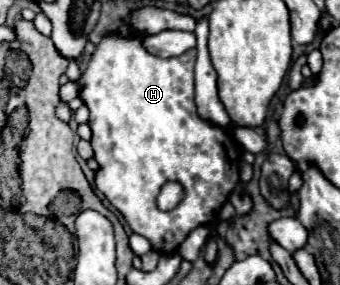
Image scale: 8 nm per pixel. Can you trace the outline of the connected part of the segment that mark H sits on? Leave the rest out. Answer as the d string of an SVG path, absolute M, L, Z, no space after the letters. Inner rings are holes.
M109 34L107 38L101 40L101 44L97 46L97 50L93 52L91 62L87 64L87 70L83 72L83 78L81 78L81 80L83 80L83 86L85 86L83 92L81 92L81 98L83 98L83 102L87 104L87 108L89 108L89 112L91 112L91 116L89 116L89 126L91 126L91 132L93 132L93 136L91 136L91 146L93 146L93 152L95 152L93 158L99 162L99 170L95 172L95 186L97 186L97 190L111 202L111 206L115 206L115 208L123 214L123 218L125 218L127 222L131 222L131 230L133 230L133 232L139 232L141 236L145 236L145 238L151 242L151 248L153 248L155 252L167 254L167 256L177 252L179 244L187 238L189 230L195 230L197 226L203 226L203 224L213 222L213 220L217 218L217 212L221 210L221 206L229 200L231 192L233 192L235 186L239 184L239 152L237 152L239 146L235 146L233 136L227 136L227 132L223 132L223 130L219 130L219 128L213 128L211 124L207 124L205 120L201 120L199 114L197 114L197 108L195 108L195 102L193 102L193 66L195 66L196 55L196 49L191 49L179 57L159 58L159 56L149 54L149 52L141 46L141 42L139 42L137 38L129 40L129 38L115 38L115 36ZM169 180L177 180L177 182L181 182L181 184L185 186L185 198L181 200L181 204L179 204L175 210L171 210L171 212L161 212L161 210L157 208L157 194L159 194L159 188L161 188L165 182L169 182Z

